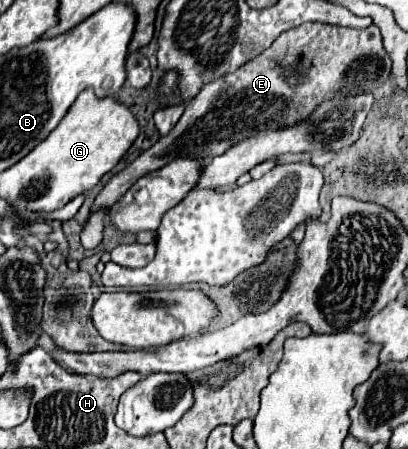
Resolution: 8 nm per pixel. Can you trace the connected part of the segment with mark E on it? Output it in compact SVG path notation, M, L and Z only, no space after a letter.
M302 23L284 31L264 53L250 59L234 73L206 83L200 93L186 103L186 111L178 125L106 183L96 197L92 211L98 207L108 209L132 187L134 181L150 171L162 169L176 157L194 161L212 159L234 147L238 141L254 137L258 131L284 129L306 121L322 101L374 93L390 79L390 73L392 59L382 47L380 29L374 23L366 29Z

